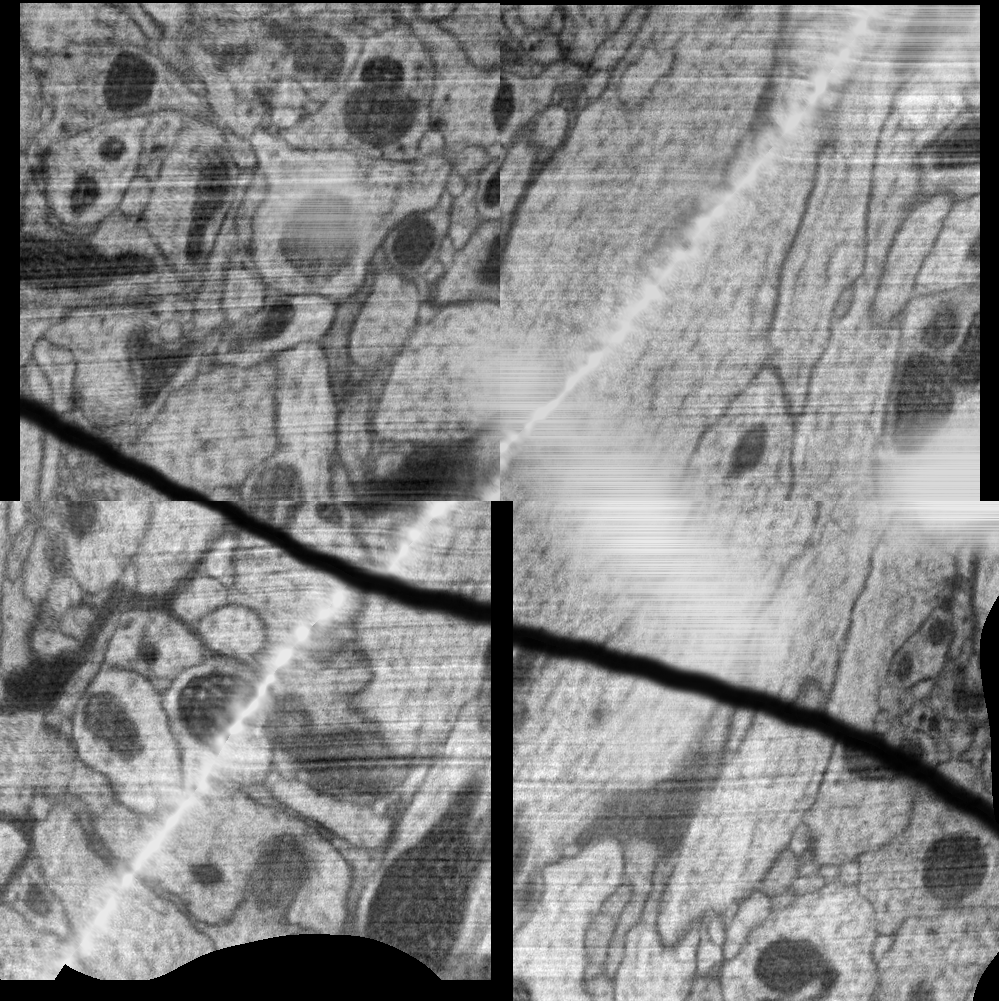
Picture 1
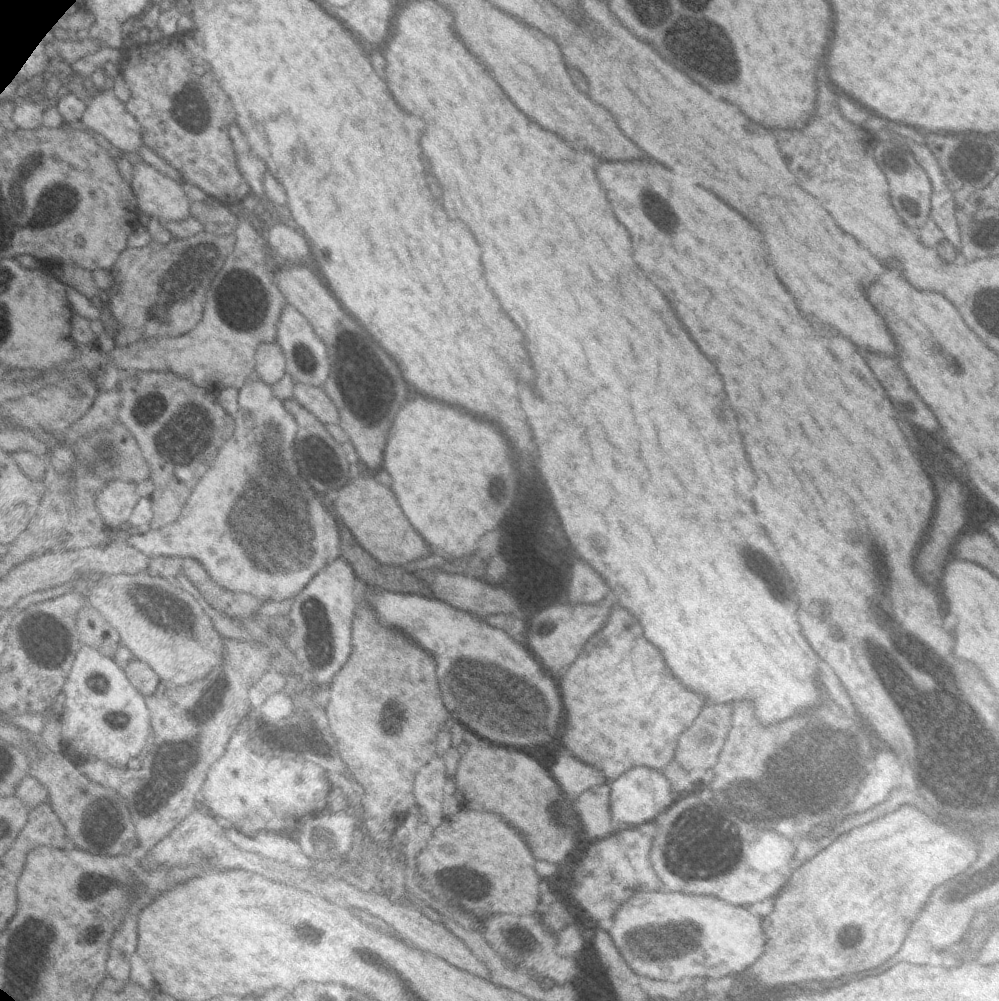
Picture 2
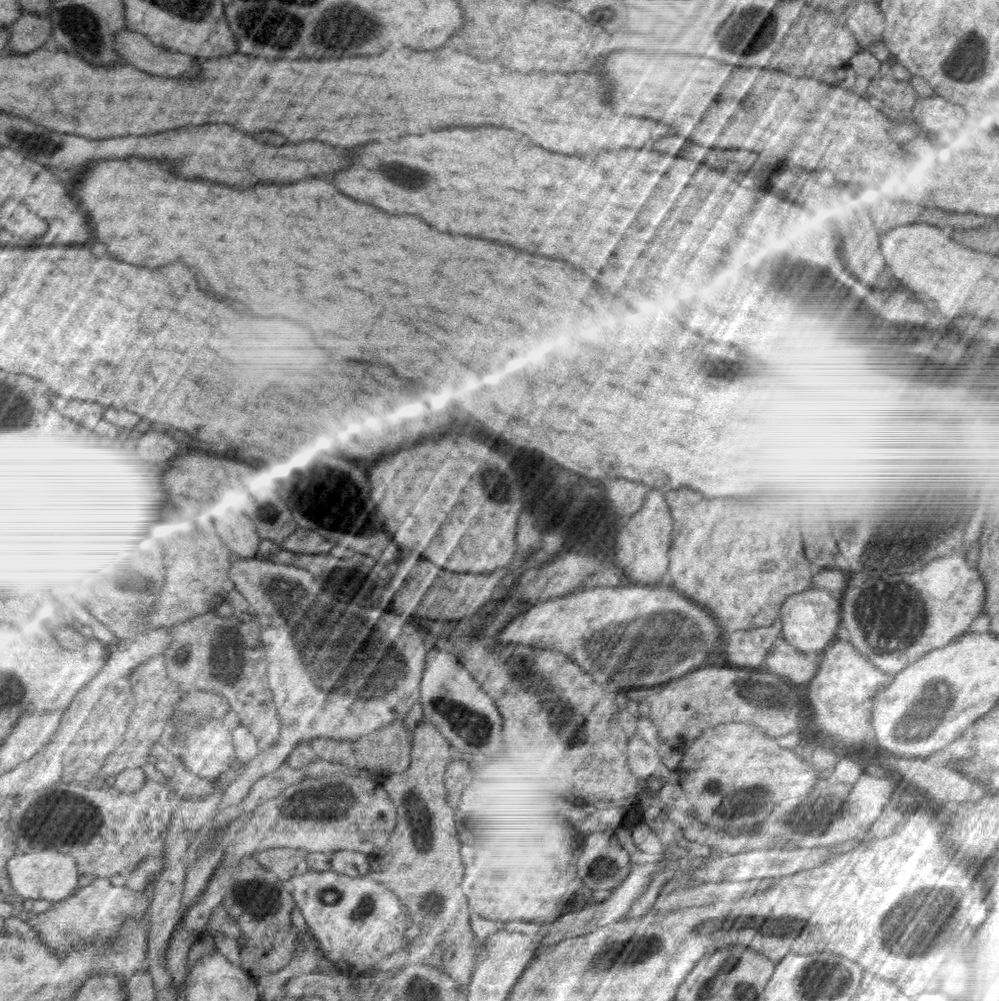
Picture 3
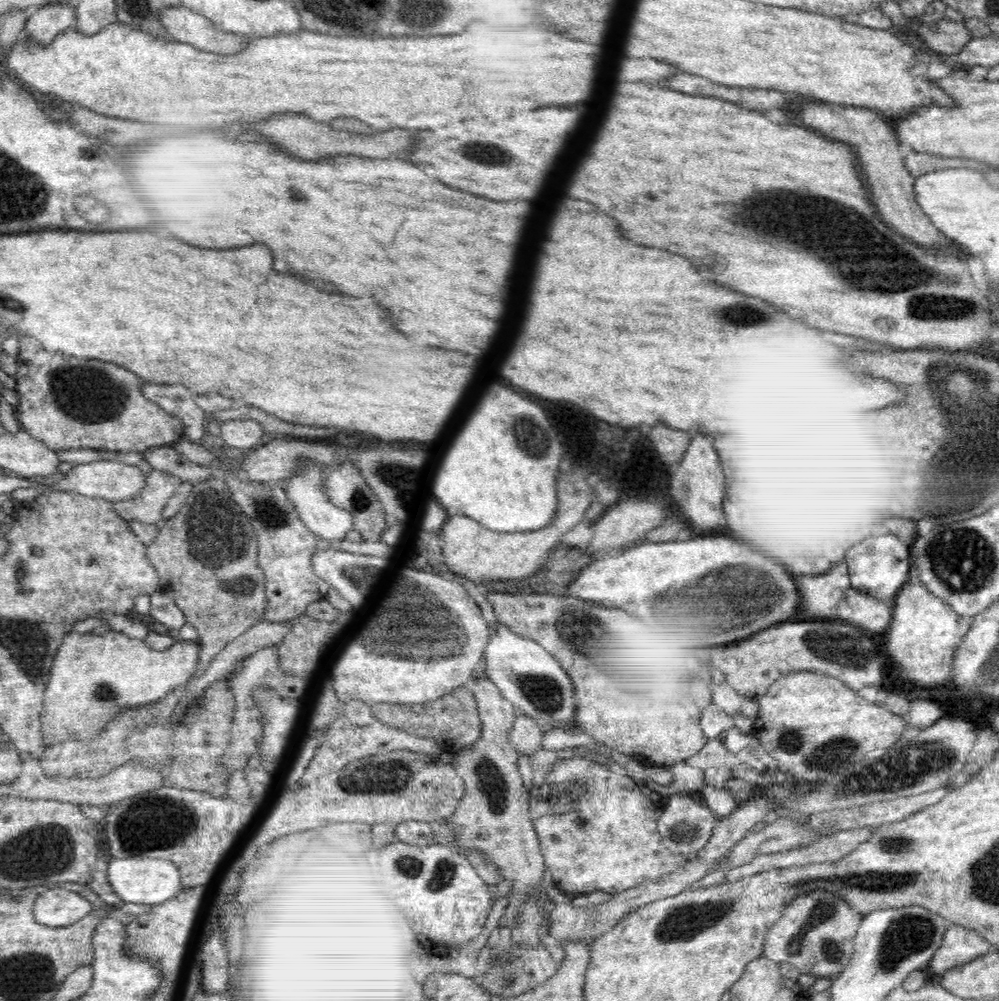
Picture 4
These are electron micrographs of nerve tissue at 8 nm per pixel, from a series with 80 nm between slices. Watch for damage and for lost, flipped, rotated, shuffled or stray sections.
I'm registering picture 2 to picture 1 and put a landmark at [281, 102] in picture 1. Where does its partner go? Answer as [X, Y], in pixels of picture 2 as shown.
[128, 513]

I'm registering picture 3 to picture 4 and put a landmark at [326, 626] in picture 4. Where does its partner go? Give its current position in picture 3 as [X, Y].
[225, 628]

